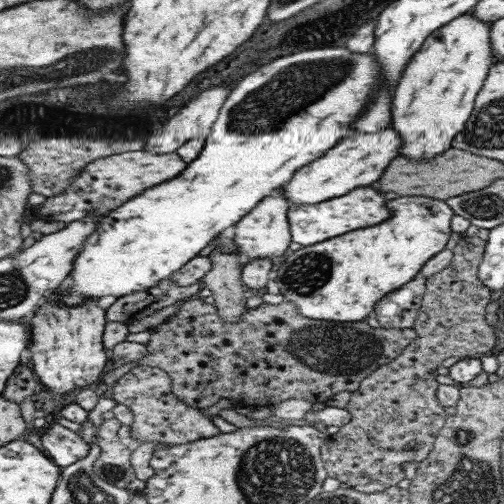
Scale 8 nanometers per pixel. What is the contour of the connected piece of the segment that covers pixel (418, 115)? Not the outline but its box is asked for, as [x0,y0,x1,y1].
[389,12,493,162]

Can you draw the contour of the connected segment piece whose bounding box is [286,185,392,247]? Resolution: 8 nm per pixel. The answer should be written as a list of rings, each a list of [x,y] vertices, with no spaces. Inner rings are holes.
[[[363,185],[353,188],[352,191],[343,196],[335,196],[335,198],[325,200],[321,204],[309,204],[309,206],[288,204],[286,218],[289,223],[291,241],[297,242],[302,247],[308,247],[317,242],[320,243],[321,240],[345,234],[349,230],[379,224],[379,222],[383,222],[391,216],[391,209],[385,206],[391,198],[391,195],[385,194],[385,192],[375,189],[375,187]]]

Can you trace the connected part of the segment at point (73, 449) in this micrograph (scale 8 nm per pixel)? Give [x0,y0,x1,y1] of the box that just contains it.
[40,422,89,469]

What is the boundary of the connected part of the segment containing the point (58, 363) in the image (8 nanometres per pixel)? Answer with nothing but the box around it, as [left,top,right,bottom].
[29,289,107,396]

